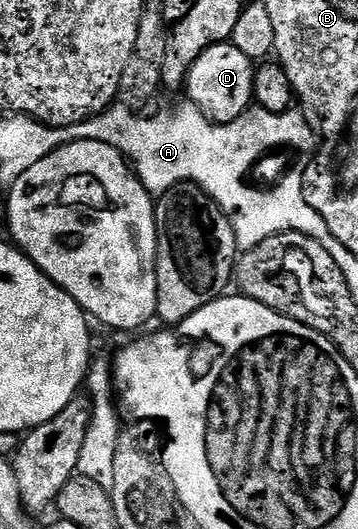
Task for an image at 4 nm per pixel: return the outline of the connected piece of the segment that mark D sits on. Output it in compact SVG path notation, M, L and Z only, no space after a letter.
M234 44L209 45L196 59L196 63L192 63L186 76L184 93L190 96L187 97L189 104L201 109L214 124L227 125L251 108L255 100L255 68L255 62Z

